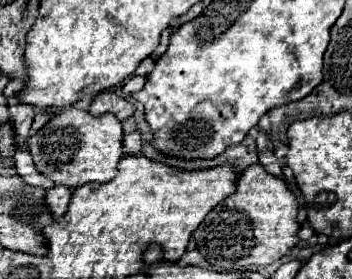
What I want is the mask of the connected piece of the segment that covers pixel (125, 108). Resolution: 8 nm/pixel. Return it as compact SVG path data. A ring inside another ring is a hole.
M102 91L94 97L90 109L92 115L104 115L104 113L114 113L120 121L124 121L126 117L130 117L134 113L134 105L130 101L126 101L124 97L116 95L114 91Z

